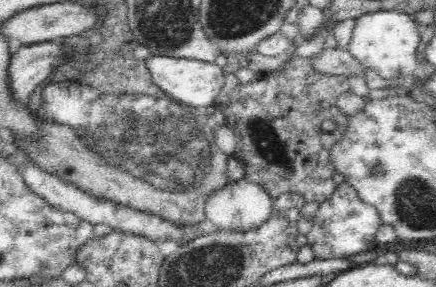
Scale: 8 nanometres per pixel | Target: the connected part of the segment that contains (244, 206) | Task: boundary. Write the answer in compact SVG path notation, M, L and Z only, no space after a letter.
M244 177L237 181L230 181L221 189L215 189L205 201L205 217L219 230L249 231L255 230L271 215L274 199L261 185L251 183Z

